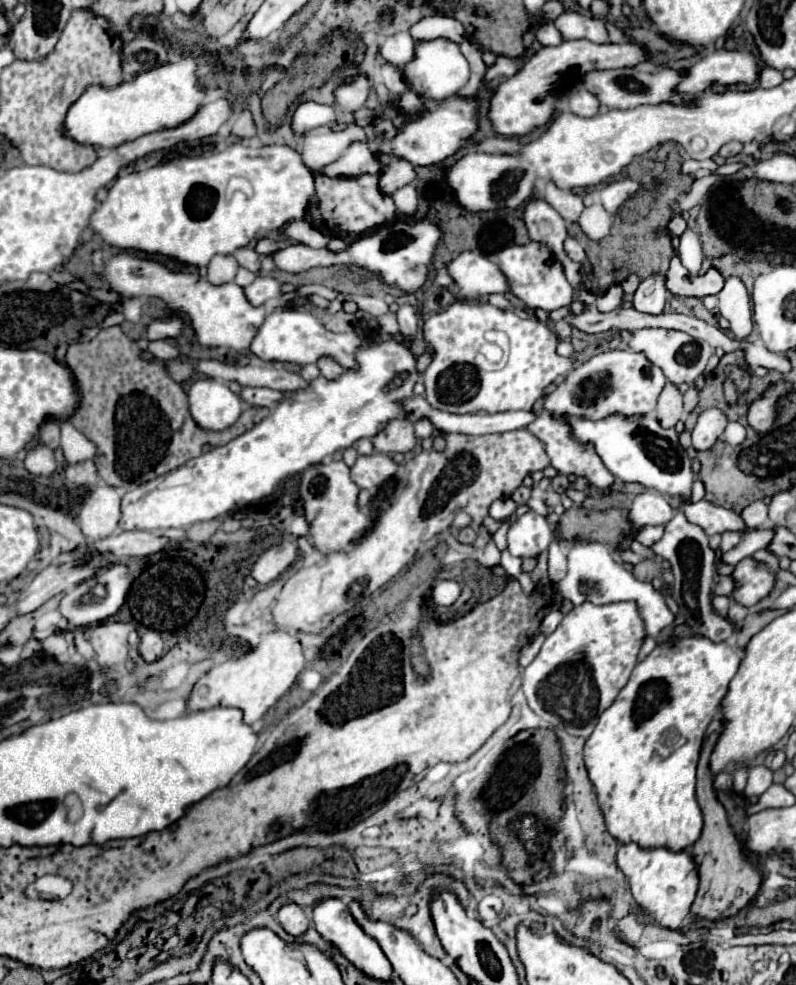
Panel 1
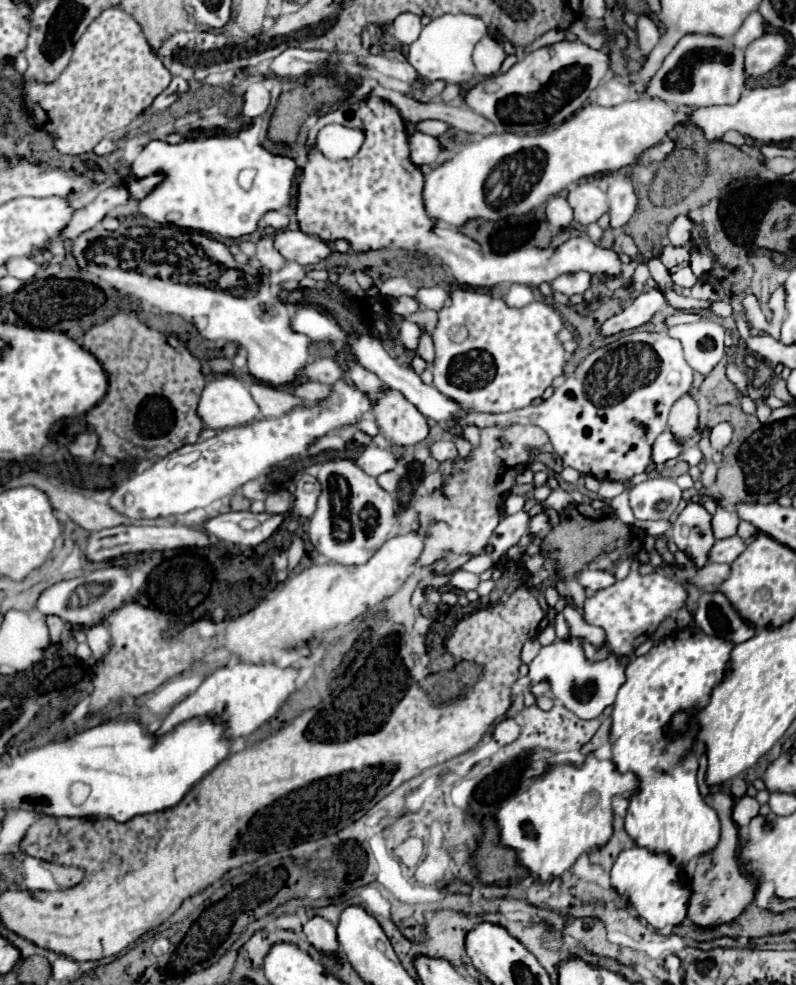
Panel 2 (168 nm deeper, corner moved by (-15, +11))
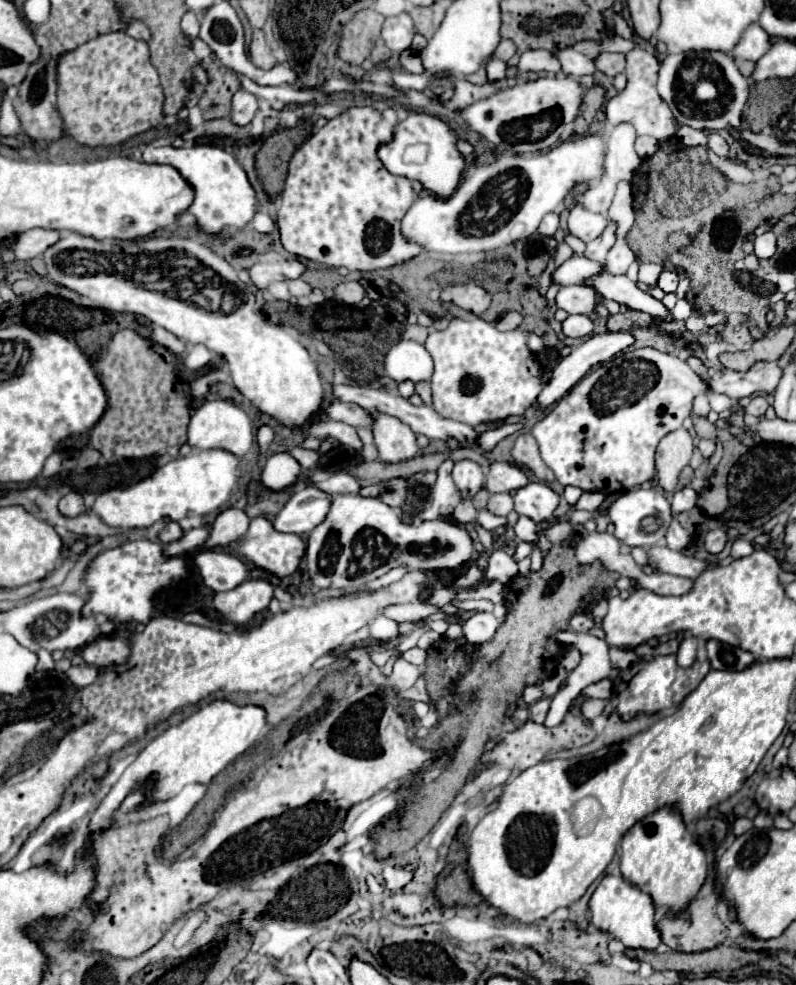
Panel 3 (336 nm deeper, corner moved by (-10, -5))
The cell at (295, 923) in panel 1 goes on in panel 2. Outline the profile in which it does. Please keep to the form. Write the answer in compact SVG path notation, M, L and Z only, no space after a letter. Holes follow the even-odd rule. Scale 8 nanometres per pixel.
M312 916L304 926L302 932L306 934L308 942L316 946L318 950L324 952L336 952L338 942L336 942L336 928L322 916Z

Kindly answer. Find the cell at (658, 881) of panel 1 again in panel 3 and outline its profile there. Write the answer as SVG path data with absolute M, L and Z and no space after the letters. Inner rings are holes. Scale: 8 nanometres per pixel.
M605 876L599 886L595 888L591 900L589 900L589 910L587 910L591 924L607 934L613 934L615 940L623 942L627 948L645 948L645 950L655 950L661 940L659 932L655 930L653 922L653 902L649 894L643 894L639 888L627 884L621 876Z

